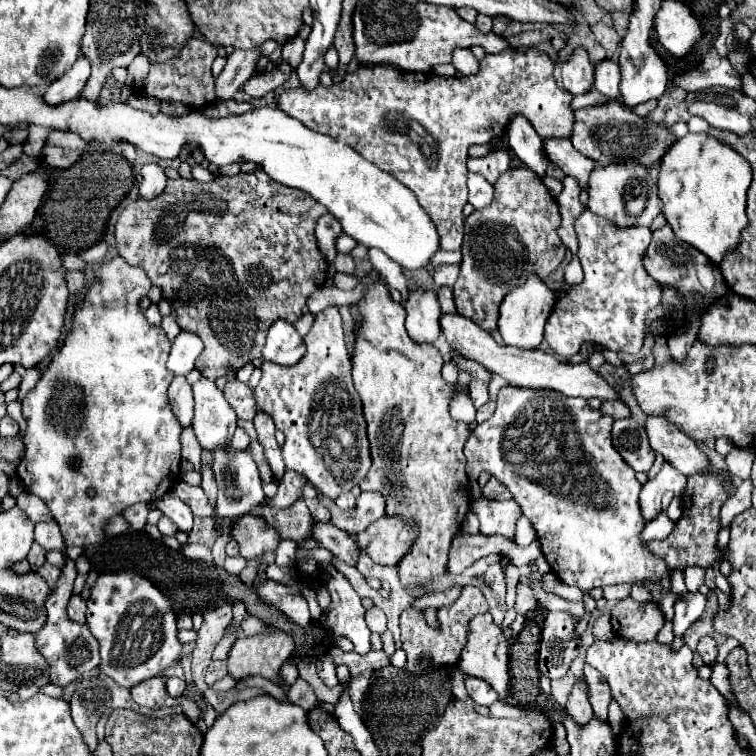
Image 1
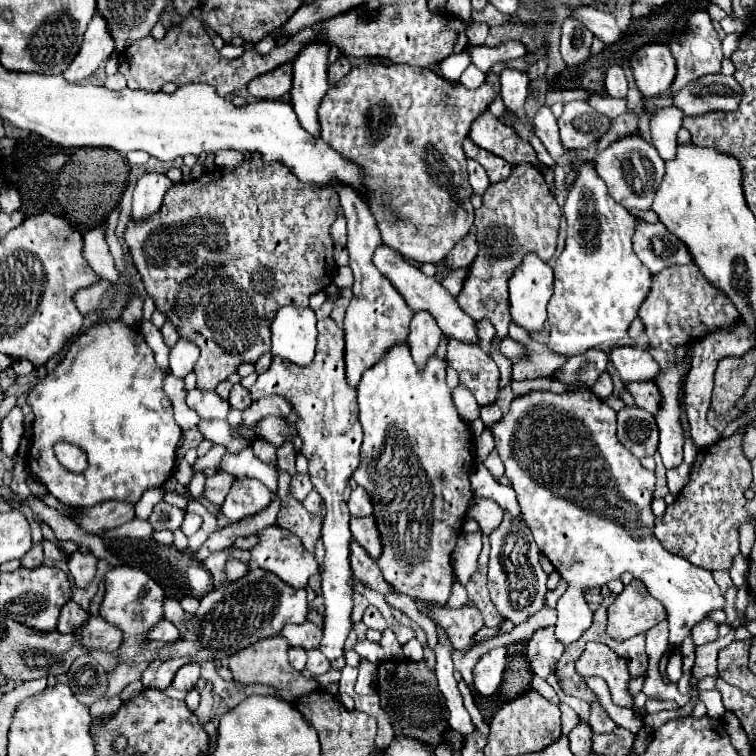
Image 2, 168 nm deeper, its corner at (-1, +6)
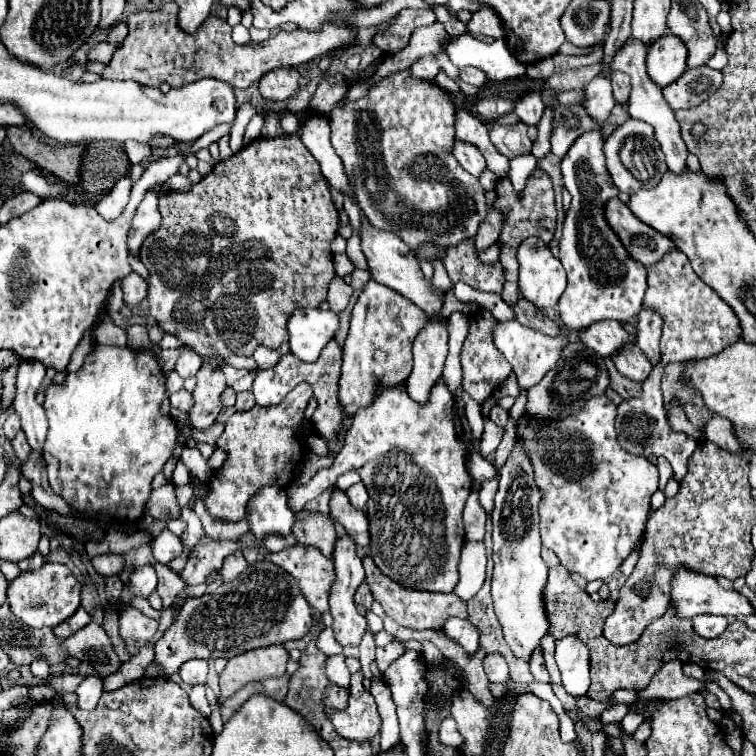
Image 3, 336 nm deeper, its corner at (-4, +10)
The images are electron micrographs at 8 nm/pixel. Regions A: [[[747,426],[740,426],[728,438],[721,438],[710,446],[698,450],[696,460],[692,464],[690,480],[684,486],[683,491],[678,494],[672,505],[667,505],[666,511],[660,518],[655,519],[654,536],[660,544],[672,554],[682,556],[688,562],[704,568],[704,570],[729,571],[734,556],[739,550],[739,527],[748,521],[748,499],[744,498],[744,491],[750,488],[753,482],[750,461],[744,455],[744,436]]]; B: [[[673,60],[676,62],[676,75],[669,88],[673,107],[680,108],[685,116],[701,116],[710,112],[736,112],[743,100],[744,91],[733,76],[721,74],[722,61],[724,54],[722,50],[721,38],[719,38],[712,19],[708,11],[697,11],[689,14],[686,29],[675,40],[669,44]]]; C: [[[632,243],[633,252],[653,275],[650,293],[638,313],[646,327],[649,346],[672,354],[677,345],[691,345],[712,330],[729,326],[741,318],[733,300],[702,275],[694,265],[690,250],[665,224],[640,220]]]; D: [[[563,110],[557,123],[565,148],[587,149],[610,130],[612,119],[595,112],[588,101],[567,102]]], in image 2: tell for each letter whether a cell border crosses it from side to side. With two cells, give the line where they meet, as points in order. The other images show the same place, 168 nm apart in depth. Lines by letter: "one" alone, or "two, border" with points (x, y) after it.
A: one
B: two, border (719, 73), (700, 76), (688, 82), (671, 96)
C: two, border (693, 265), (691, 263), (673, 264), (653, 275)
D: one

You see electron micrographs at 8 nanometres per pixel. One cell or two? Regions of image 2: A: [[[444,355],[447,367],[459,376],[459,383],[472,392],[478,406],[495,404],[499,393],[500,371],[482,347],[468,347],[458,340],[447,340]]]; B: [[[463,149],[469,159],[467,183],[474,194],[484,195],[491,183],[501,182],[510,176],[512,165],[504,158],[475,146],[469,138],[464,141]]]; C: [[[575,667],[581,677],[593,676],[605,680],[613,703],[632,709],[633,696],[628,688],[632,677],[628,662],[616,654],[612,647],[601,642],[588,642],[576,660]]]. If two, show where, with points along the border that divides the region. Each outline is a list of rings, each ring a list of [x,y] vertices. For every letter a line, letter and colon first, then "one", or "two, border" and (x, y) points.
A: one
B: two, border (469, 159), (474, 159), (482, 166), (491, 182)
C: one

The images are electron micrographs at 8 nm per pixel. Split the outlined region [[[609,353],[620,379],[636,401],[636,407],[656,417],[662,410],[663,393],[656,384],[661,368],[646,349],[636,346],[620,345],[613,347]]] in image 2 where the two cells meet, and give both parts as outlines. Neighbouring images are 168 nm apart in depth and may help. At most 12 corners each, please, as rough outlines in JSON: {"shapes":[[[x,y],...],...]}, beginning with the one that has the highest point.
{"shapes":[[[620,345],[609,353],[626,385],[655,381],[661,368],[646,349]],[[656,381],[628,383],[637,408],[652,417],[662,410]]]}

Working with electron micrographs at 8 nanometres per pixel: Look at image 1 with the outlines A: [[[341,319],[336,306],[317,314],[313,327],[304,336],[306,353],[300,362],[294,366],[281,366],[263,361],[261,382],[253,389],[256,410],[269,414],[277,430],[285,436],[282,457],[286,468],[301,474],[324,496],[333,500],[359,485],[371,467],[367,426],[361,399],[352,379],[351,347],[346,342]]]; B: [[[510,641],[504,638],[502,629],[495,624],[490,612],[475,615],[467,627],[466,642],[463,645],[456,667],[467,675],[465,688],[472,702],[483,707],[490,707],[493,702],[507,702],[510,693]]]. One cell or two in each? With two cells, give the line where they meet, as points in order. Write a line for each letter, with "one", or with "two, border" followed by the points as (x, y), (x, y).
A: one
B: two, border (467, 675), (481, 677), (495, 690), (500, 699)

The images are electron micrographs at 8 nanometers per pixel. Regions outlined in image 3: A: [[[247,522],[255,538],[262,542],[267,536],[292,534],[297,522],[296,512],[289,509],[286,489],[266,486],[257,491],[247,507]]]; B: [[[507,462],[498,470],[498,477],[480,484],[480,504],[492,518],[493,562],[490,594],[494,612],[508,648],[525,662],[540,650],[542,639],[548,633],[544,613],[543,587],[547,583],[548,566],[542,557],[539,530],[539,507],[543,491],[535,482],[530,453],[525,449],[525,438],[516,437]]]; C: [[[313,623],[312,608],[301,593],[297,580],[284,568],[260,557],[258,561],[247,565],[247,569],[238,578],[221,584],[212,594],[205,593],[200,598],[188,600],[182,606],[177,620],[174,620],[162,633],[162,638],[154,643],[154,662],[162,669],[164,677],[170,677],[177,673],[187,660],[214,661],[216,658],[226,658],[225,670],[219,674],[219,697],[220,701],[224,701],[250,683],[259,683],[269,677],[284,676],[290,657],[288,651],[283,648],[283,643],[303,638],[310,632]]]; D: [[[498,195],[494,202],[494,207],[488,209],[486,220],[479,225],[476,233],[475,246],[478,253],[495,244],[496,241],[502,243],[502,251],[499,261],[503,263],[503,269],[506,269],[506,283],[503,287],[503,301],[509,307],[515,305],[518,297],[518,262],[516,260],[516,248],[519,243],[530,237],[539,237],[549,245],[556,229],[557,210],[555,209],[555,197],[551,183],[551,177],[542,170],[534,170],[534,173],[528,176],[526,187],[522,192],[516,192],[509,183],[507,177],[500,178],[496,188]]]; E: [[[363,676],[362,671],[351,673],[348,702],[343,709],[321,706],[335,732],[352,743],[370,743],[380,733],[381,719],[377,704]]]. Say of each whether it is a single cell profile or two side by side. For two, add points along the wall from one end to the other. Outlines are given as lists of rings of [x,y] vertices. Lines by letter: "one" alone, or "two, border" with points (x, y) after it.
A: one
B: two, border (498, 477), (497, 490), (493, 498), (493, 507), (490, 514)
C: two, border (282, 645), (274, 644), (272, 646), (256, 647), (227, 659)
D: two, border (494, 207), (505, 217), (498, 237), (499, 240)
E: one

